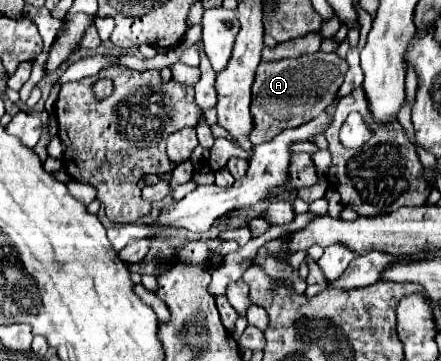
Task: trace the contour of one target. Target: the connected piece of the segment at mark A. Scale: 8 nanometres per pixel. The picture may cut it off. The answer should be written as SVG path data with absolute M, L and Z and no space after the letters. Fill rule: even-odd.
M318 50L312 56L300 56L294 60L278 60L278 62L262 62L256 72L256 80L252 84L252 114L256 128L252 132L252 142L262 144L270 142L280 130L296 128L302 122L316 118L336 96L340 82L344 82L344 74L348 72L346 58L340 58L334 52Z

